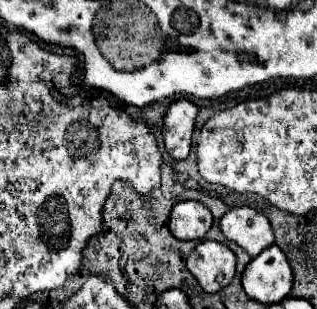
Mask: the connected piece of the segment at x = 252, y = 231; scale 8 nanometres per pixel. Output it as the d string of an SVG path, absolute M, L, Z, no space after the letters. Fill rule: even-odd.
M250 206L228 210L220 220L220 230L250 256L258 256L274 242L274 232L268 218Z

